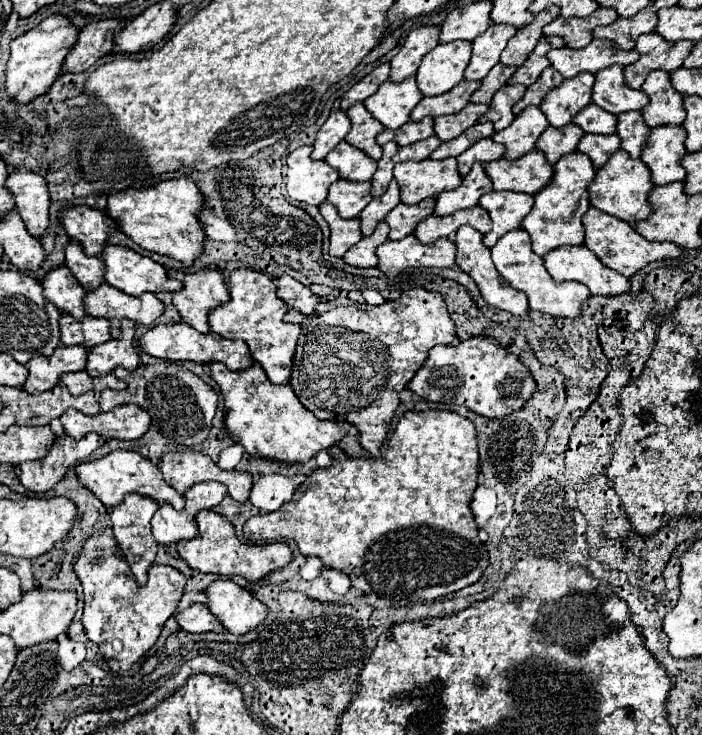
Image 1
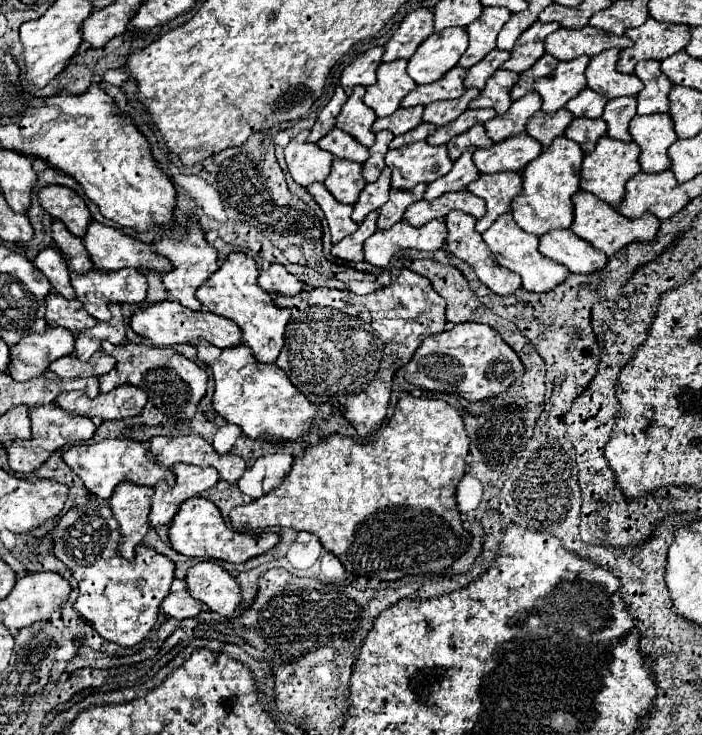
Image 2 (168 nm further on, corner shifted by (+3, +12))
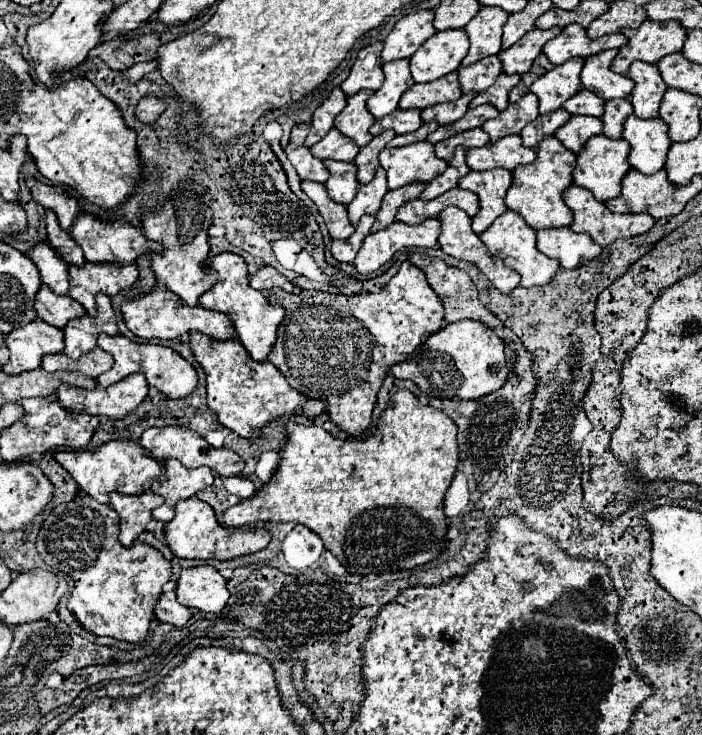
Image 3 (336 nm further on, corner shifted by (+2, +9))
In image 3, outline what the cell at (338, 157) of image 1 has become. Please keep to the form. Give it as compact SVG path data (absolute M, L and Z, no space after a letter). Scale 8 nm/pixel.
M330 129L324 139L320 139L316 145L310 147L312 155L318 159L336 159L336 161L354 161L360 147L344 137L338 129Z

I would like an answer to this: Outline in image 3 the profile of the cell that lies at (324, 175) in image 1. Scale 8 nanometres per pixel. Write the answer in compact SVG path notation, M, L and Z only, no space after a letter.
M296 125L292 129L292 137L290 137L290 143L288 147L284 149L290 163L294 165L296 173L300 175L302 181L318 181L318 183L324 183L328 179L328 169L324 167L324 163L320 159L316 159L310 149L304 145L304 139L308 135L310 127L308 125Z

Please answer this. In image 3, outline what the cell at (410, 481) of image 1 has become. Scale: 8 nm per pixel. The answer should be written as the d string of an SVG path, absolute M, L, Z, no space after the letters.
M408 389L398 391L390 399L390 407L382 415L378 431L366 439L348 441L332 437L322 427L288 423L288 443L280 451L282 461L272 481L254 497L244 499L224 513L228 527L246 523L300 523L312 529L324 541L324 547L356 575L380 575L392 569L406 571L424 565L448 545L448 517L444 515L444 495L450 487L458 465L456 423L442 411L422 405Z

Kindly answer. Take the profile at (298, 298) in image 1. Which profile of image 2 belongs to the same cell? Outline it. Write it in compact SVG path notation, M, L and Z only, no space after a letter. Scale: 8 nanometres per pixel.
M271 264L267 270L261 270L257 284L263 290L267 290L269 294L281 292L281 294L293 296L293 294L299 294L303 290L303 282L297 280L293 274L289 274L285 270L285 266L281 266L281 264Z

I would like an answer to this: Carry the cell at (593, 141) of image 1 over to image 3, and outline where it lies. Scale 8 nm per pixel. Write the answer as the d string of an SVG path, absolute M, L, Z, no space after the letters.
M570 117L570 121L556 131L556 137L566 149L580 153L586 141L602 133L602 121L598 117Z

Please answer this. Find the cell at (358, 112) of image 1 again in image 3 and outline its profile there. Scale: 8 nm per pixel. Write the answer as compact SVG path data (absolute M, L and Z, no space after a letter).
M358 91L356 95L348 97L348 105L346 109L336 117L334 127L350 137L358 147L364 147L366 143L372 141L370 135L370 127L374 123L372 113L366 109L366 99L372 95L372 91Z

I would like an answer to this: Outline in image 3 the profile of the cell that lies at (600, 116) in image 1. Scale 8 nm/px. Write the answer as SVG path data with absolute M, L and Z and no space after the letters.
M580 89L574 97L570 97L564 103L564 109L570 115L592 115L592 117L602 117L604 111L604 99L594 95L588 89Z

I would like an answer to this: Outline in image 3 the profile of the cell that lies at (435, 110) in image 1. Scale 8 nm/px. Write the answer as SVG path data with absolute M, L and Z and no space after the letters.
M454 71L436 81L424 83L424 85L416 83L402 95L398 107L400 109L412 109L412 107L426 109L426 107L432 107L438 103L454 101L460 95L462 95L462 91L460 91L460 83L458 83L458 73Z

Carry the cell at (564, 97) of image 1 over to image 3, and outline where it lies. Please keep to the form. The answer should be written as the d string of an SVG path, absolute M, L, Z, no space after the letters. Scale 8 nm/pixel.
M574 57L562 65L556 65L546 75L538 77L530 91L540 99L540 113L552 113L564 105L572 95L578 93L582 87L580 83L580 71L582 71L584 59Z

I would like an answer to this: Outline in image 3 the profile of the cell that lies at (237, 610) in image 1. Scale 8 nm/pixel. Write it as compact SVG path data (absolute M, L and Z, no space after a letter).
M200 565L180 573L176 595L178 603L190 609L218 615L226 607L230 591L220 571L216 571L212 565Z

